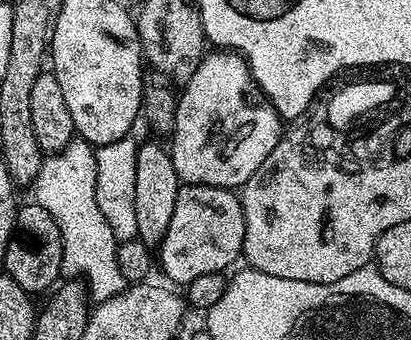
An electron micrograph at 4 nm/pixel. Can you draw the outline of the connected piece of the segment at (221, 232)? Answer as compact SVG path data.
M186 183L179 189L179 197L175 197L175 214L171 217L171 225L167 225L167 233L161 238L161 271L170 279L168 282L187 285L195 281L195 277L203 277L203 273L224 272L228 263L233 263L242 254L245 246L245 214L236 190L215 185L199 185Z

